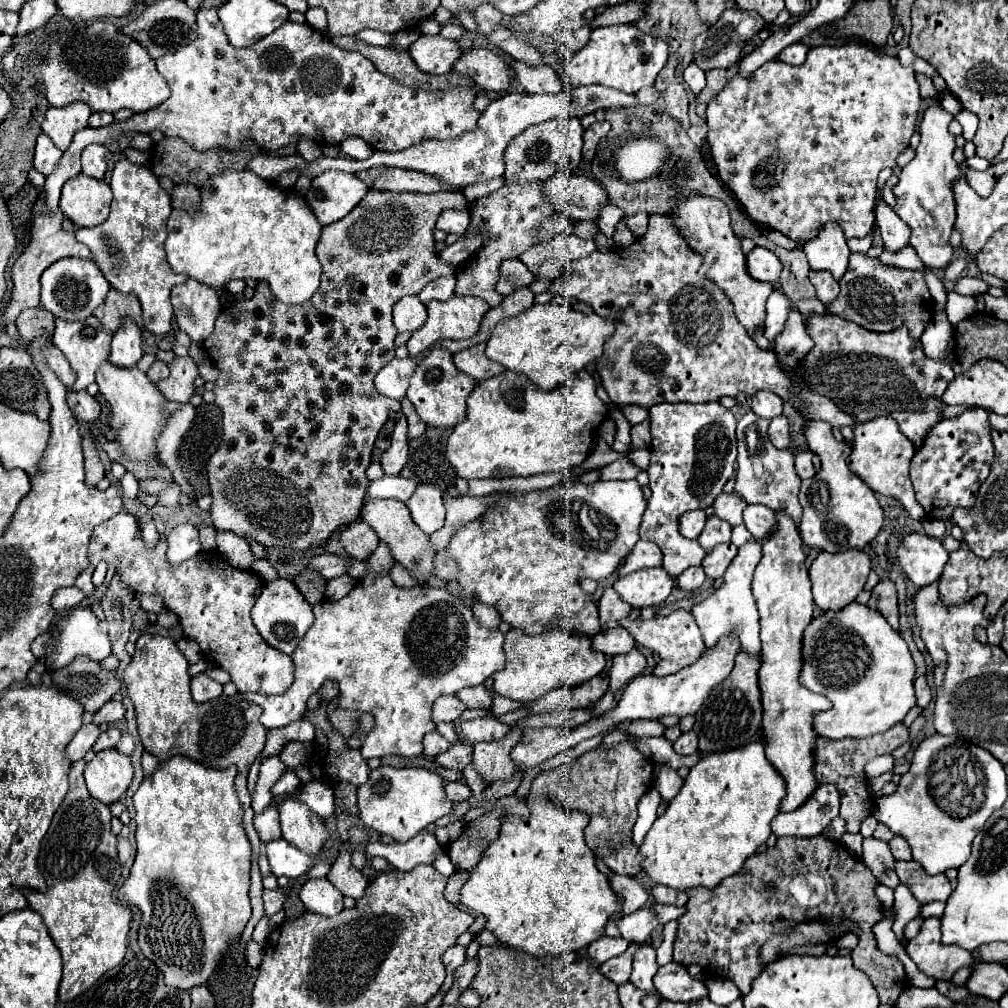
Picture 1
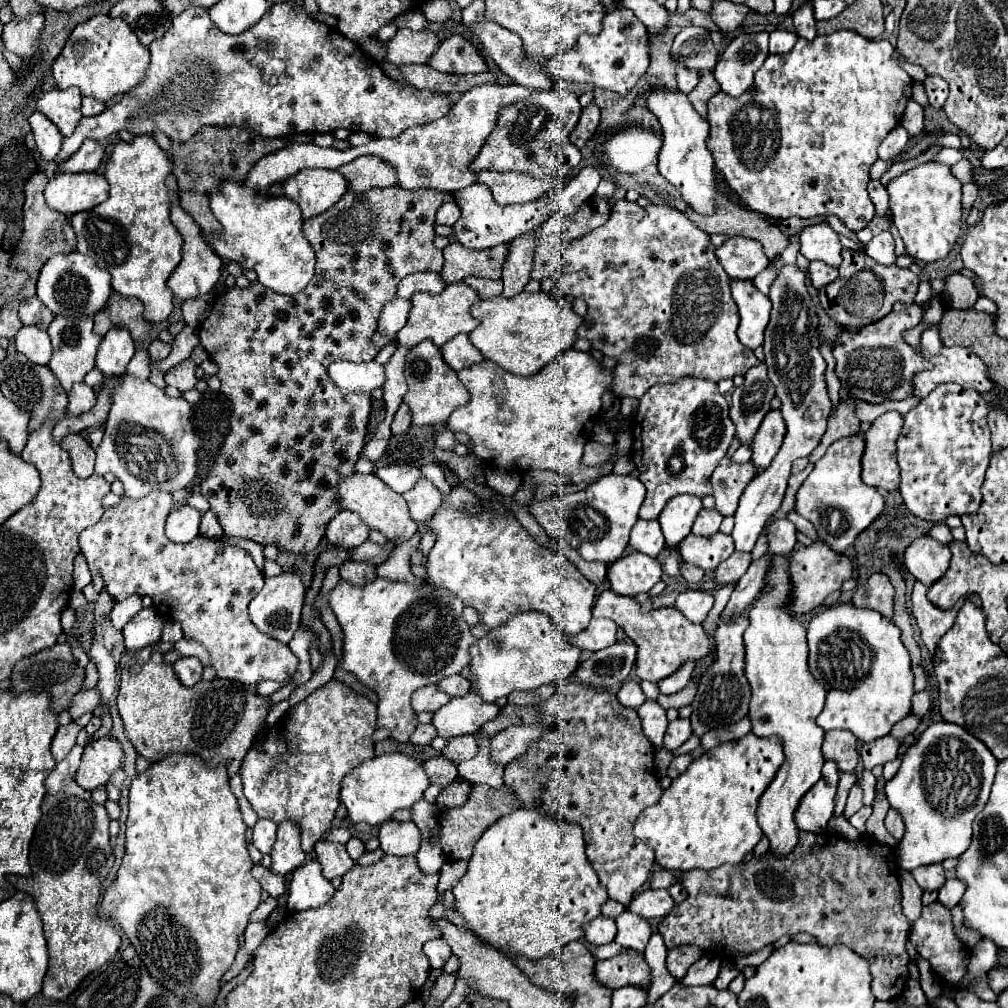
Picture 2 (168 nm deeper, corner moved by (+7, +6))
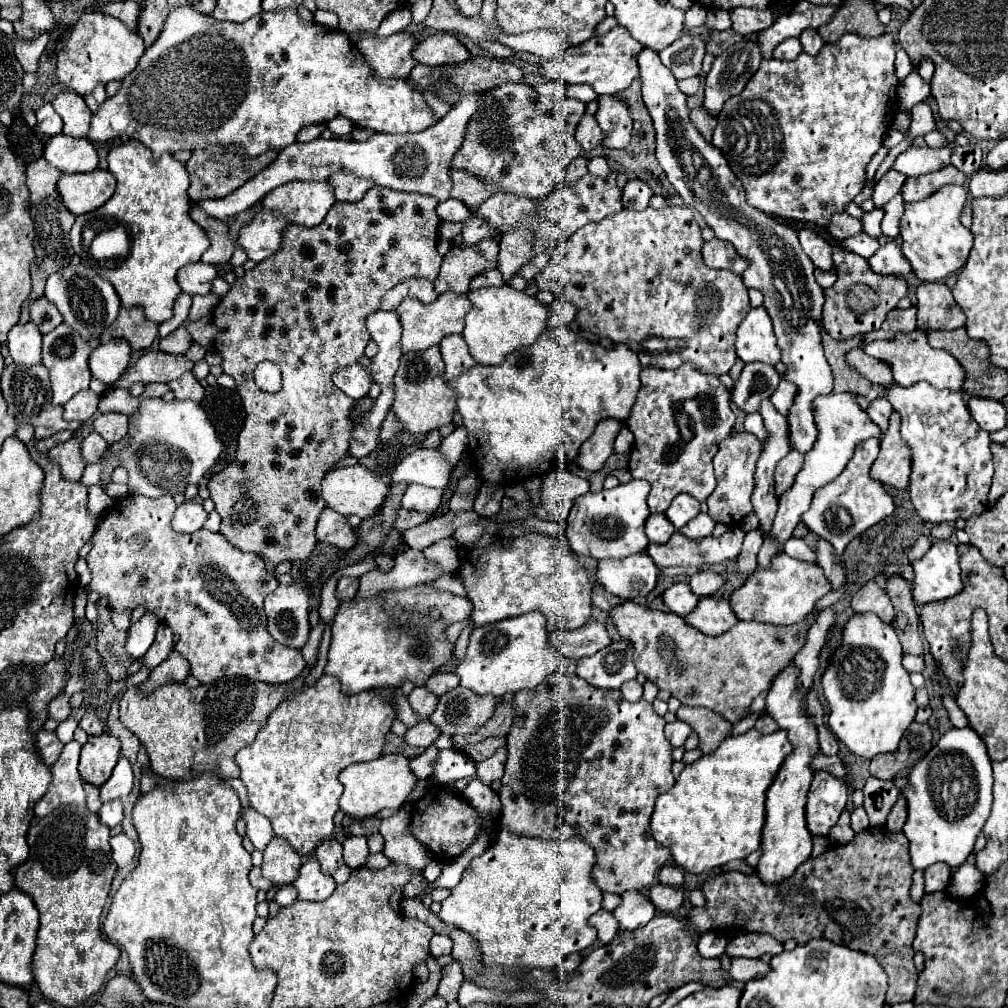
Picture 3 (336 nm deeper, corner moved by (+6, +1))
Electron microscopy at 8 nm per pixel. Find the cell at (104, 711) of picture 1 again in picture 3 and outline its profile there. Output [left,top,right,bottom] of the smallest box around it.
[48,693,70,721]

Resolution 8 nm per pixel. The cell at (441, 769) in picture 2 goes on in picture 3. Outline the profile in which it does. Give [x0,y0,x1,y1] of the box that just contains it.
[410,745,438,779]

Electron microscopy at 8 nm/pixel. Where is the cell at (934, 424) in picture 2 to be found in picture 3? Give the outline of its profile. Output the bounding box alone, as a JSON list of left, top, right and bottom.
[884,383,994,523]

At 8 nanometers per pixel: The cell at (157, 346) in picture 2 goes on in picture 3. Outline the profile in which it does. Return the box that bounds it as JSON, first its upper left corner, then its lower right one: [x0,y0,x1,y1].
[158,325,192,355]

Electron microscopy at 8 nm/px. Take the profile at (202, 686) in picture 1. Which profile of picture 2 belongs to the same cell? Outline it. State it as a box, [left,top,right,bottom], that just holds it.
[173,656,203,686]

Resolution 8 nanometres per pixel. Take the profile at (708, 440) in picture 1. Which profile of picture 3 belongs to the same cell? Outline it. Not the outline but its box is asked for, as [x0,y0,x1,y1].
[626,363,734,513]

